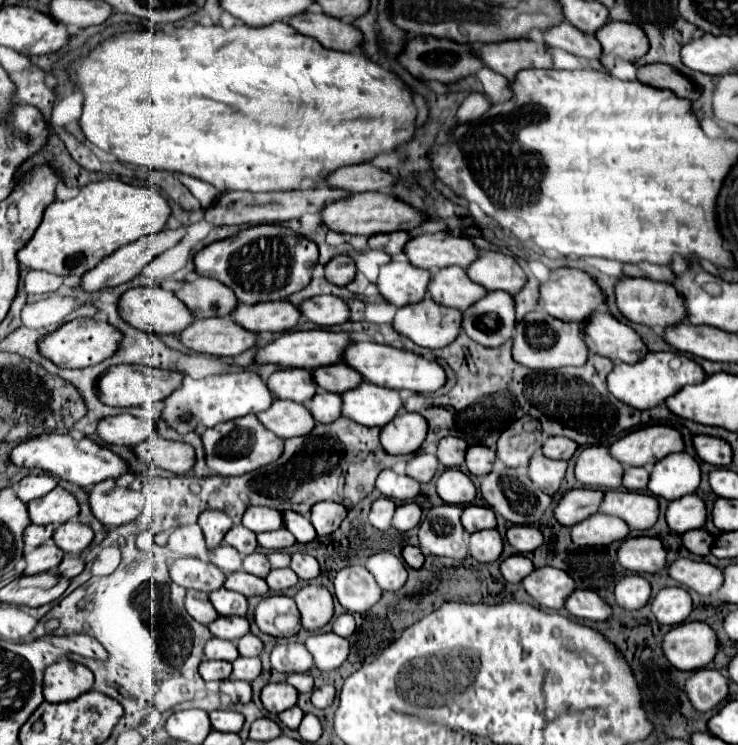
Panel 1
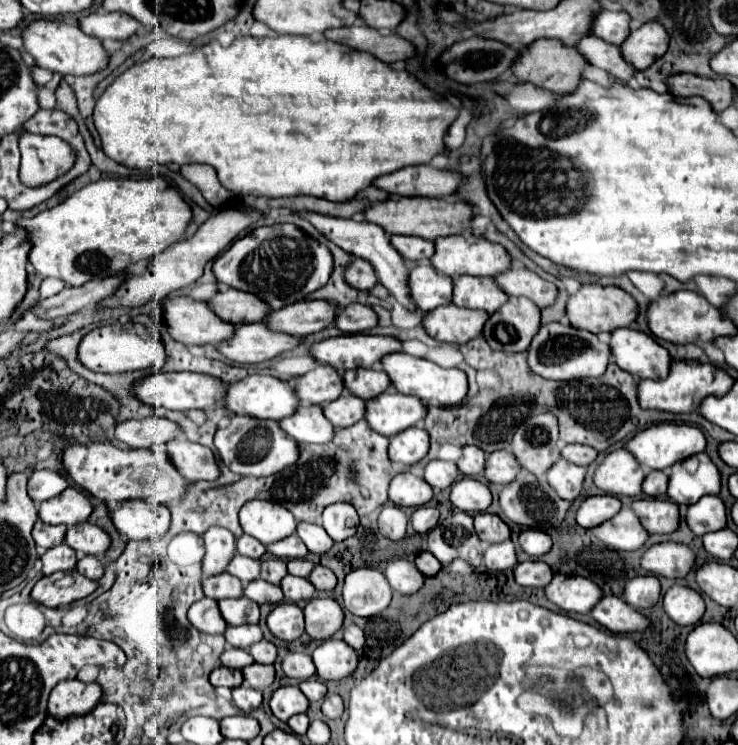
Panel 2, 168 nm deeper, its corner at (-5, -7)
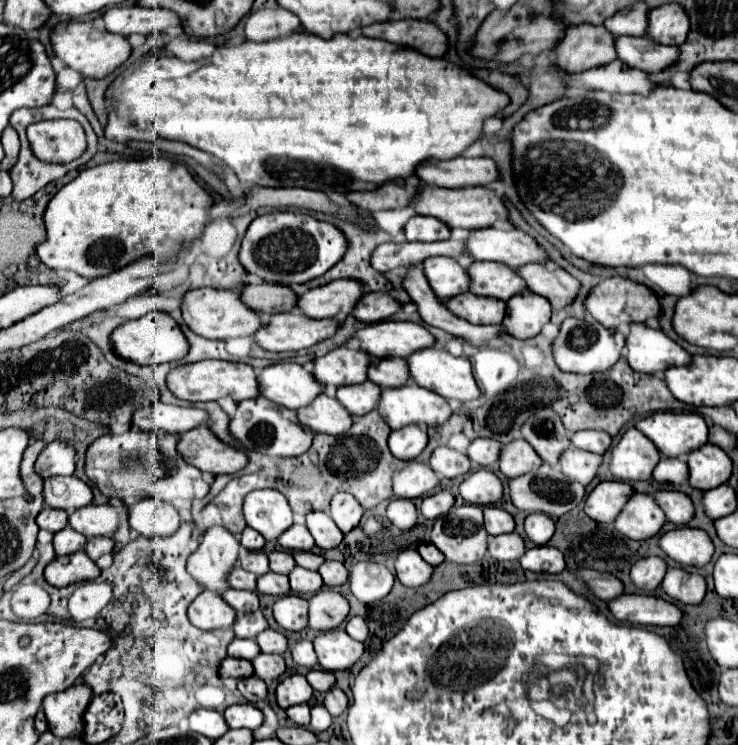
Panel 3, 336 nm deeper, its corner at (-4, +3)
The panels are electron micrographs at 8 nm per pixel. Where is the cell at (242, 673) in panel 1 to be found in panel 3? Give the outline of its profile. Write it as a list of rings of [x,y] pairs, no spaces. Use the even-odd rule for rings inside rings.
[[[268,653],[256,655],[252,659],[252,665],[254,665],[254,675],[260,677],[262,681],[266,681],[266,683],[280,677],[284,673],[284,669],[286,669],[282,655],[268,655]]]

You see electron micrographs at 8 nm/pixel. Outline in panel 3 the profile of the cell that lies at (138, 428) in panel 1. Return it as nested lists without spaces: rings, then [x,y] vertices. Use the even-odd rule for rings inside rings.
[[[154,403],[136,409],[132,413],[132,427],[140,431],[166,431],[172,435],[180,435],[184,431],[190,431],[202,423],[206,423],[208,415],[200,409],[192,407],[180,407],[180,405],[166,405],[166,403]]]

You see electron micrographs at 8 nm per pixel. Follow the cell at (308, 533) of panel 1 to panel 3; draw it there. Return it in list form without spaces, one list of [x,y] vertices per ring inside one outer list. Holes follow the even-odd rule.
[[[324,511],[308,513],[306,515],[306,527],[320,549],[334,549],[340,545],[342,537],[344,537],[342,531],[332,521],[332,517]]]

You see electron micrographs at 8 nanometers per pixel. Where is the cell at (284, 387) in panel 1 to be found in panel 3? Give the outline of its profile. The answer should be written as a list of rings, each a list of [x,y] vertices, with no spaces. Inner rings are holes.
[[[346,345],[330,351],[328,355],[314,359],[312,375],[322,387],[342,387],[364,383],[368,369],[368,355],[360,349],[350,349]]]

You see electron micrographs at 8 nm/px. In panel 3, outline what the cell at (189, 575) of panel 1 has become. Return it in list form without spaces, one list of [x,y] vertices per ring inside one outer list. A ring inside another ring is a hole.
[[[234,567],[230,573],[228,573],[228,585],[234,587],[234,589],[250,589],[250,591],[256,591],[256,575],[244,571],[242,567]]]

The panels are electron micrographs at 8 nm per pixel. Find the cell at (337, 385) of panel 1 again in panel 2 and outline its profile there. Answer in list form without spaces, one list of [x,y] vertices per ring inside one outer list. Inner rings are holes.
[[[351,369],[343,373],[343,379],[345,379],[345,387],[361,399],[373,399],[383,391],[391,389],[391,381],[385,371]]]

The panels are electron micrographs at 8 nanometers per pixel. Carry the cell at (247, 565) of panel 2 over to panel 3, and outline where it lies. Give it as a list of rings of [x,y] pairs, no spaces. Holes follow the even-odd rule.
[[[240,549],[238,553],[238,565],[254,575],[264,575],[270,571],[268,567],[268,557],[262,551],[248,551],[248,549]]]

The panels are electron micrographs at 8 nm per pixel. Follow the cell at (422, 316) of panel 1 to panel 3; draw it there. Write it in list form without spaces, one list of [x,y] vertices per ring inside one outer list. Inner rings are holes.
[[[462,293],[446,299],[446,307],[460,319],[474,325],[498,325],[504,319],[506,303],[492,297],[478,297],[472,293]]]

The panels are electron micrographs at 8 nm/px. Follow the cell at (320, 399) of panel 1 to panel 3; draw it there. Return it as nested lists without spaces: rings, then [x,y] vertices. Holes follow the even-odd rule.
[[[364,381],[360,385],[346,385],[336,391],[336,399],[344,409],[348,409],[350,415],[364,415],[370,413],[376,407],[376,401],[380,397],[380,387],[372,381]]]

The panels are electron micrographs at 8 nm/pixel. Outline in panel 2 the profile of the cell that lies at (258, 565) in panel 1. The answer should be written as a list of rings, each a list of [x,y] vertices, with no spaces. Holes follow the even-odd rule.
[[[267,559],[261,563],[261,579],[279,585],[285,575],[287,575],[287,563],[283,559]]]

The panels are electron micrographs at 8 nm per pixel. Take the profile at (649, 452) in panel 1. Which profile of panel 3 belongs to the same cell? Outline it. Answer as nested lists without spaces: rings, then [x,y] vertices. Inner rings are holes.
[[[654,413],[636,423],[664,457],[682,457],[708,441],[708,425],[698,413]]]

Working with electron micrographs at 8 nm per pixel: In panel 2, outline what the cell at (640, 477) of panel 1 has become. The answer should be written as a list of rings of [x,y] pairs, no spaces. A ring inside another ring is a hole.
[[[651,471],[643,483],[643,493],[659,497],[667,493],[667,485],[669,485],[669,475],[665,471]]]

